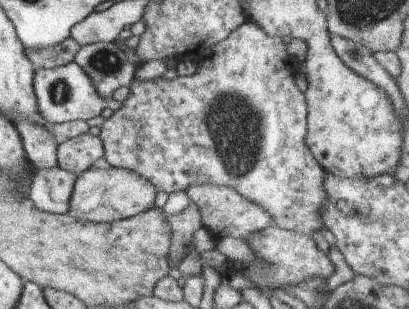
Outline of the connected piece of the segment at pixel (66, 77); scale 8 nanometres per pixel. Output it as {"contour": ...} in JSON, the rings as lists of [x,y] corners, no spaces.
{"contour":[[[77,61],[52,69],[38,68],[34,79],[34,88],[41,114],[50,127],[67,121],[91,120],[95,116],[101,116],[101,112],[105,108],[114,112],[123,104],[113,98],[101,96],[96,82]]]}

